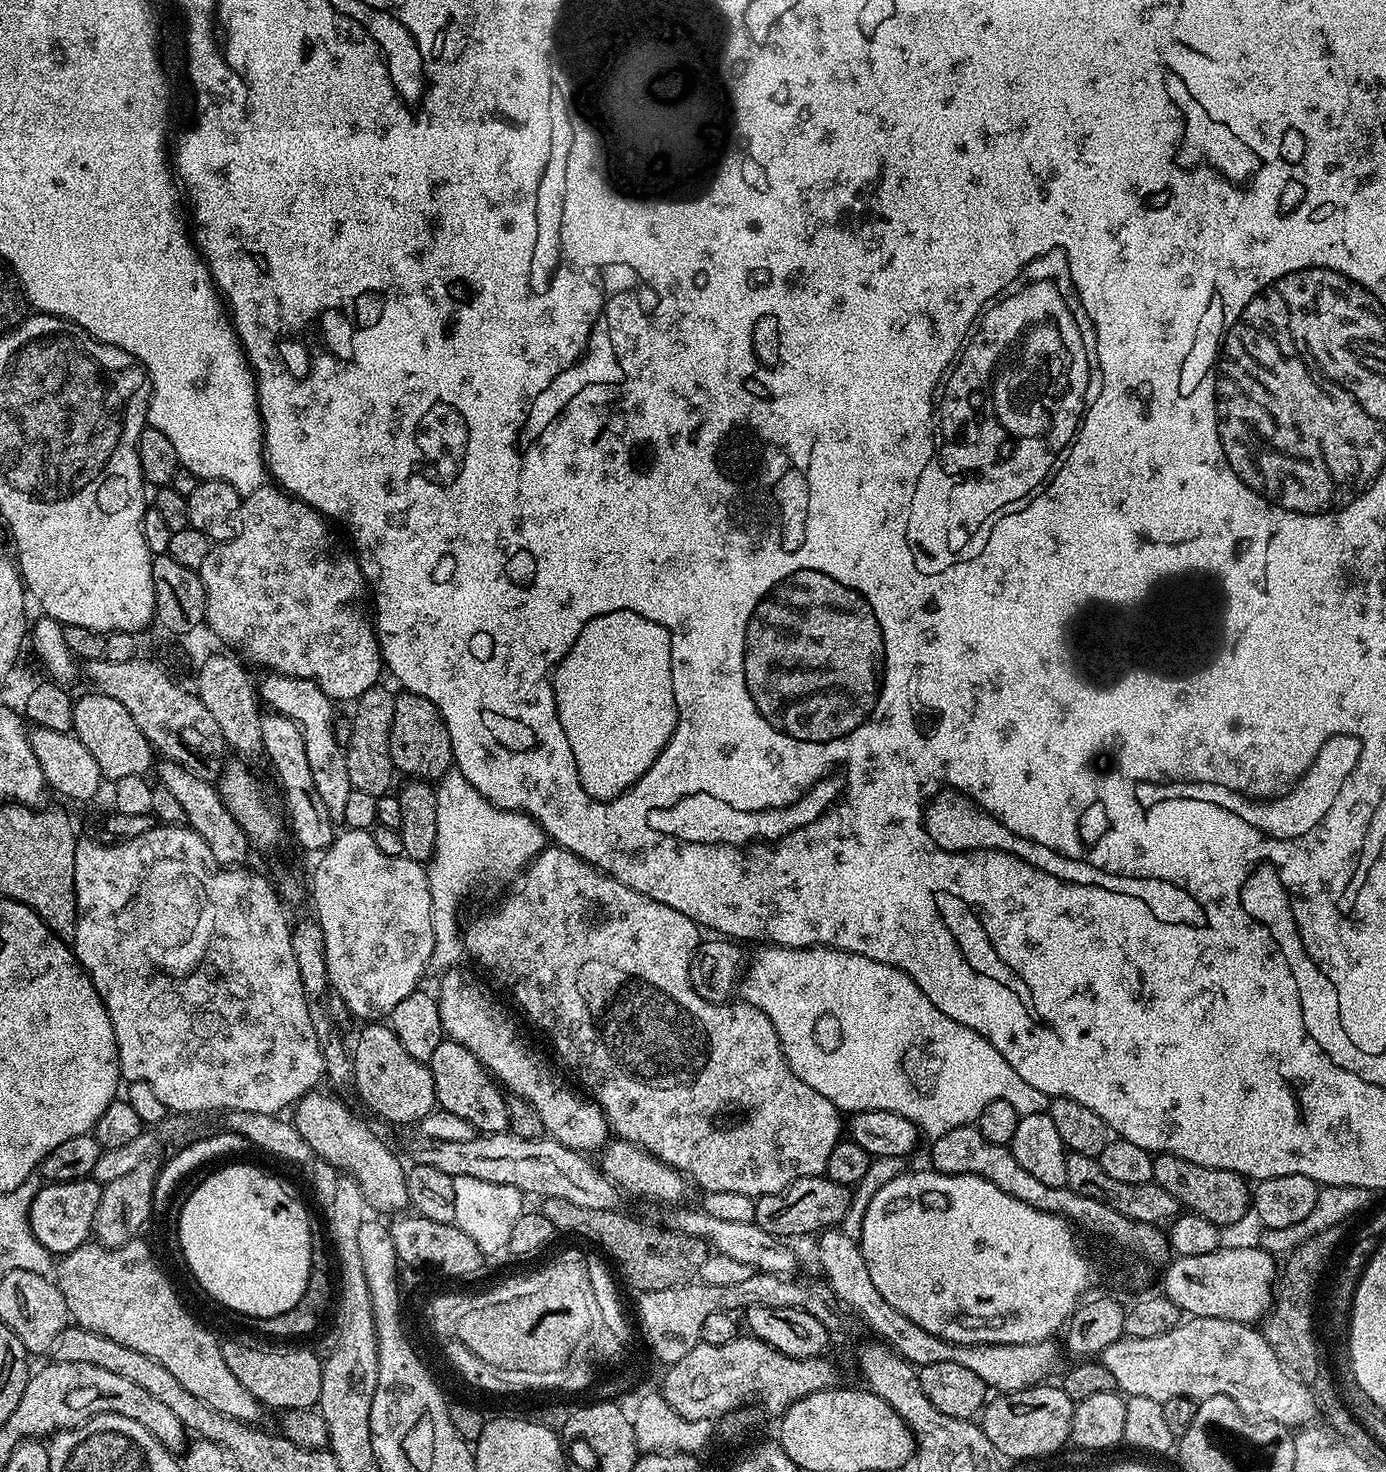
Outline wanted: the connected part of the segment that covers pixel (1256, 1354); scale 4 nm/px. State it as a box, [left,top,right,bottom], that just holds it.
[1098,1316,1318,1430]

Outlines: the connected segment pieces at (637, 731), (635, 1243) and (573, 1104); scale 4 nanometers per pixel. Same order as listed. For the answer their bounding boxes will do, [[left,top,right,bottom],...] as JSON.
[[550,608,678,802],[538,1197,710,1293],[438,972,610,1154]]

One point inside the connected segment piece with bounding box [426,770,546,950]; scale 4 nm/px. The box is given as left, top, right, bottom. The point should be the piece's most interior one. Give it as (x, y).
(476, 841)

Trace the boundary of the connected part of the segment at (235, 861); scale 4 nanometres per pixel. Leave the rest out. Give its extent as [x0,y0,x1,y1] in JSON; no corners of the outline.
[154,759,250,866]

